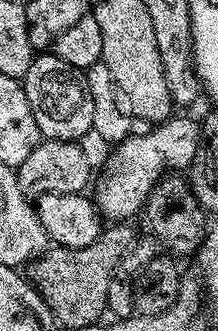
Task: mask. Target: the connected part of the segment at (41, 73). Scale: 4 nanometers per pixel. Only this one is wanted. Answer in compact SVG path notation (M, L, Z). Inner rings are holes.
M41 51L34 56L23 84L27 103L31 103L31 112L35 115L35 123L39 123L42 138L50 141L80 142L81 136L92 130L91 91L82 70L59 59L54 53Z

